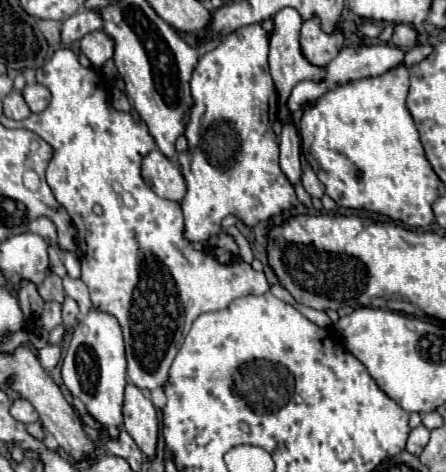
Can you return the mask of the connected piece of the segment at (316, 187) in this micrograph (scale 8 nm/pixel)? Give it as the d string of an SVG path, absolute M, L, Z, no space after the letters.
M305 166L301 184L303 184L303 188L305 188L313 198L321 198L321 196L325 194L325 186L323 186L323 182L315 176L315 172L311 170L311 166Z

